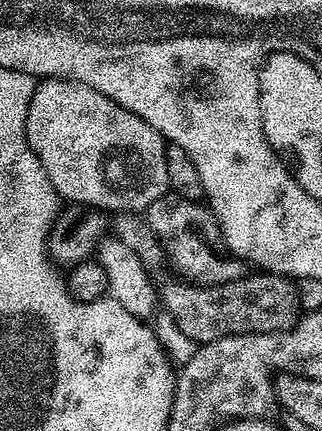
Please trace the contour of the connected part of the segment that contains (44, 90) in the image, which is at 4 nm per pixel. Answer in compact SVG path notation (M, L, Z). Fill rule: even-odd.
M40 79L34 89L34 97L30 97L30 105L26 115L26 137L33 153L38 157L46 177L50 177L50 185L60 194L61 200L67 201L72 205L83 205L85 207L97 207L105 213L115 213L118 211L134 211L137 213L147 212L148 206L158 197L169 194L168 178L166 177L166 141L160 136L160 132L154 130L142 117L130 113L130 109L122 109L110 97L98 93L98 89L90 89L90 85L85 83L75 83L73 79Z

